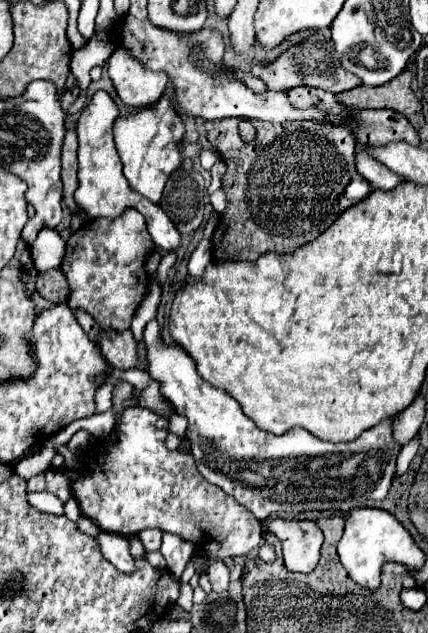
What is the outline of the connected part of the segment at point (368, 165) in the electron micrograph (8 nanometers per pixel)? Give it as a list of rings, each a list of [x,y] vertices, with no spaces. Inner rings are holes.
[[[357,156],[357,168],[361,176],[371,182],[373,188],[393,190],[403,182],[401,176],[395,176],[395,172],[383,168],[383,164],[375,164],[375,160],[367,160],[367,156]]]

